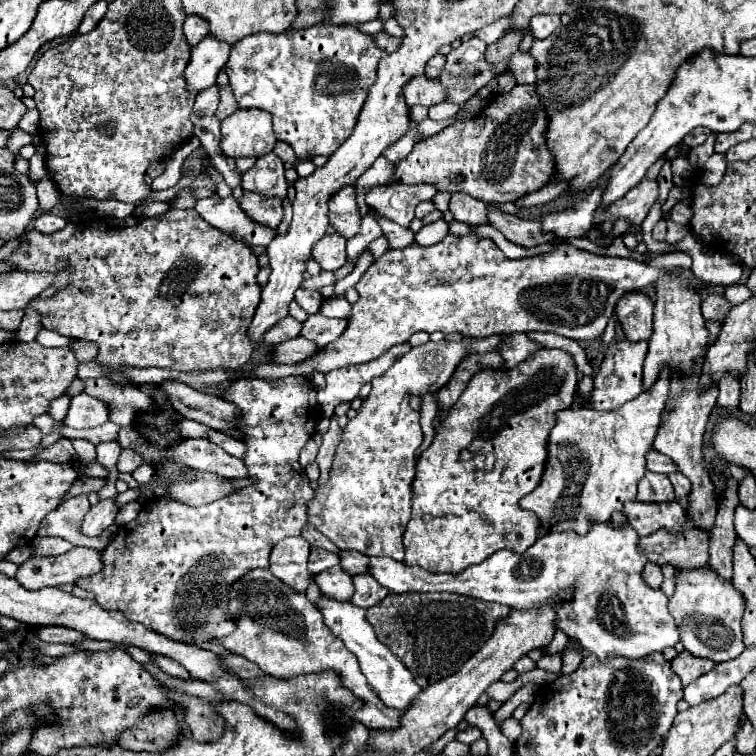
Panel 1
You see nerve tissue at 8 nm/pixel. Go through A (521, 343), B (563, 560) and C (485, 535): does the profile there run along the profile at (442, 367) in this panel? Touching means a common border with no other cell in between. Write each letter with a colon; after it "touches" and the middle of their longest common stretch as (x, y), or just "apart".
A: touches (502, 344)
B: touches (387, 557)
C: touches (411, 510)

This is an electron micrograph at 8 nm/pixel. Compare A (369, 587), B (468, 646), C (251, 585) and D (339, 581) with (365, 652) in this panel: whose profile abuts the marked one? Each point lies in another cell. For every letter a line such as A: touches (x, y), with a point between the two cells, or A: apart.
A: touches (357, 605)
B: touches (391, 651)
C: touches (358, 662)
D: touches (334, 600)

